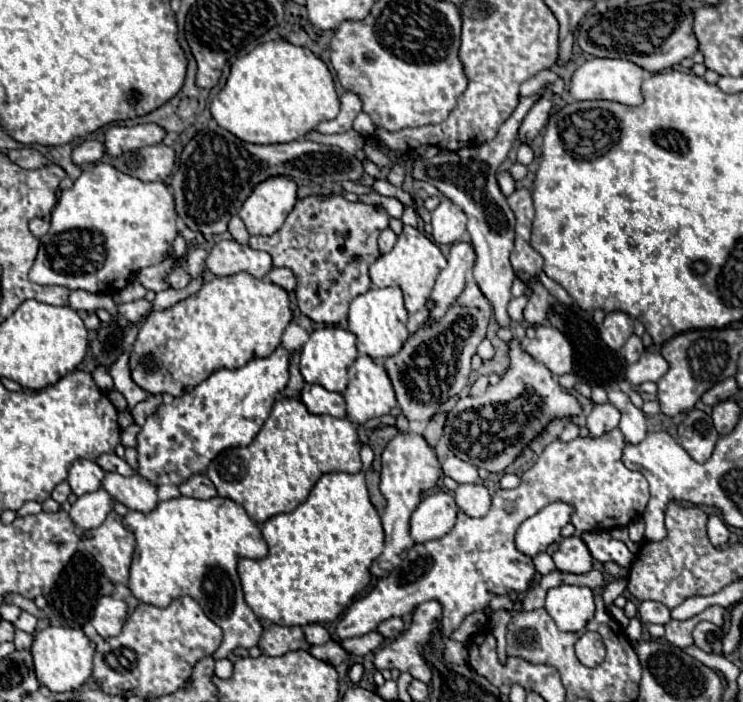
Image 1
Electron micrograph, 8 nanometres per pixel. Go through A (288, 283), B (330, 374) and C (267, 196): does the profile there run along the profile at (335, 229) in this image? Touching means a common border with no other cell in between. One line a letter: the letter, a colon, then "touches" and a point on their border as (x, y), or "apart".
A: touches (291, 272)
B: touches (337, 325)
C: touches (280, 226)

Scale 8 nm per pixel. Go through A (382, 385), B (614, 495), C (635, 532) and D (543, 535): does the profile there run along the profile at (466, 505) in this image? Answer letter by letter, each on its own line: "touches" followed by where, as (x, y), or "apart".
A: apart
B: touches (480, 516)
C: apart
D: apart

